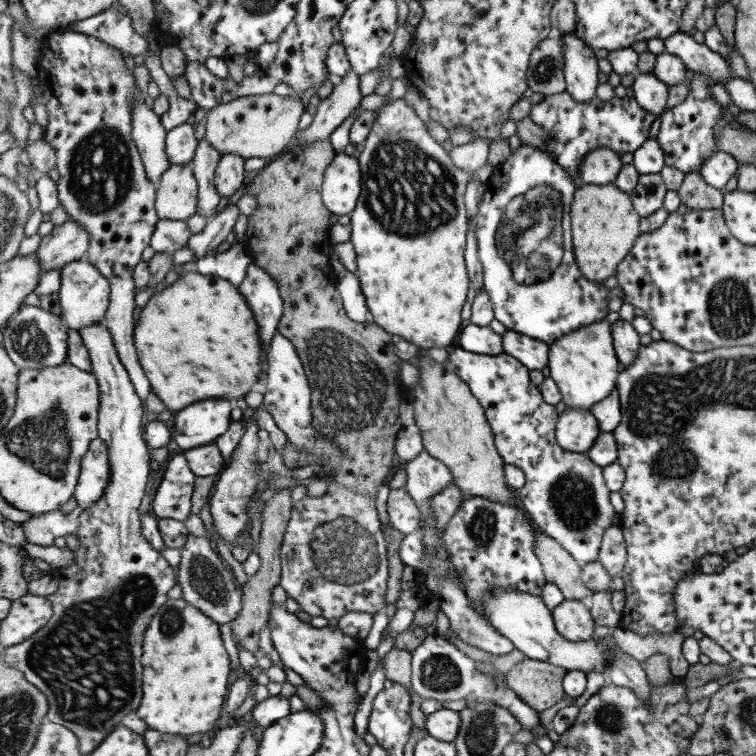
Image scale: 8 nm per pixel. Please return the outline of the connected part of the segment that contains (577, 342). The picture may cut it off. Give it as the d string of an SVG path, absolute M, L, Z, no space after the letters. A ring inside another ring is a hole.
M610 312L607 319L568 333L550 346L550 376L557 382L567 408L592 410L618 387L622 362L614 348L613 323L621 319L620 312Z

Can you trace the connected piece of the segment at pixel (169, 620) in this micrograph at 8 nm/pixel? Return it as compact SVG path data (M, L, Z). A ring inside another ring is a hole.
M184 598L181 600L169 599L160 609L147 629L145 636L145 698L139 706L137 714L141 720L149 724L149 729L155 728L163 734L175 734L181 738L203 734L215 728L227 694L229 694L229 680L231 680L231 660L223 646L223 638L219 632L219 623L189 604Z

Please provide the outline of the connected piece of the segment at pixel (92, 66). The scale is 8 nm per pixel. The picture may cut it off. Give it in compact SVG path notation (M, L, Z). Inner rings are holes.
M57 29L51 32L45 41L45 68L49 73L48 107L49 124L45 128L43 138L57 149L57 170L60 174L57 188L61 206L69 212L71 219L87 228L91 234L91 246L87 249L85 259L103 273L110 281L112 294L110 308L104 319L109 330L114 334L114 342L118 348L119 357L130 372L131 380L144 403L149 402L153 392L150 380L143 372L143 365L139 362L138 350L134 342L135 295L139 292L134 271L143 260L143 252L150 246L155 227L159 224L156 208L158 196L157 184L146 173L146 165L142 160L142 153L133 139L133 106L135 100L143 98L143 92L133 71L129 70L125 62L125 53L115 48L115 45L88 35L83 32Z

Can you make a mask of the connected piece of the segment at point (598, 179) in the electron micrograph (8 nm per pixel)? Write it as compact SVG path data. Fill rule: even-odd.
M609 147L589 151L583 157L583 163L579 164L581 183L597 185L614 183L623 167L621 154Z

